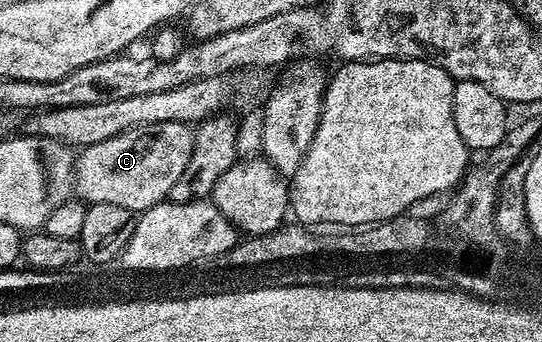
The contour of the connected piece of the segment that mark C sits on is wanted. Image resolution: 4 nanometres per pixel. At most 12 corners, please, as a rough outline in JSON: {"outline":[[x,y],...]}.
{"outline":[[184,121],[86,145],[75,193],[134,215],[168,198],[191,159]]}

